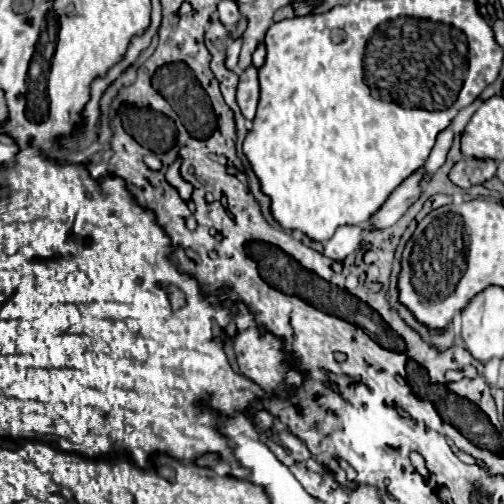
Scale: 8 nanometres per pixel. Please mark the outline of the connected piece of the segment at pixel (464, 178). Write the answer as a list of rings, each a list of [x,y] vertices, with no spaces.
[[[462,158],[460,162],[452,166],[448,178],[460,188],[470,188],[476,184],[484,184],[494,174],[496,174],[496,162],[478,160],[478,158]]]

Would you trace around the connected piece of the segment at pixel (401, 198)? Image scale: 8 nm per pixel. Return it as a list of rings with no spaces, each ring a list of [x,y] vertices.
[[[418,168],[412,176],[408,176],[408,180],[404,180],[404,184],[400,184],[400,188],[396,188],[396,192],[392,192],[392,196],[372,216],[370,228],[388,228],[396,224],[406,214],[406,210],[420,198],[422,180],[424,180],[424,168]]]

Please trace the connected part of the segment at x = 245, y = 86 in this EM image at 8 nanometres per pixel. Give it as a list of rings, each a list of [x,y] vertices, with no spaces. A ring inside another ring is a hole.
[[[250,66],[240,74],[240,84],[238,84],[238,92],[236,92],[236,100],[238,100],[240,110],[246,116],[246,120],[254,120],[258,96],[260,96],[258,70],[254,66]]]

